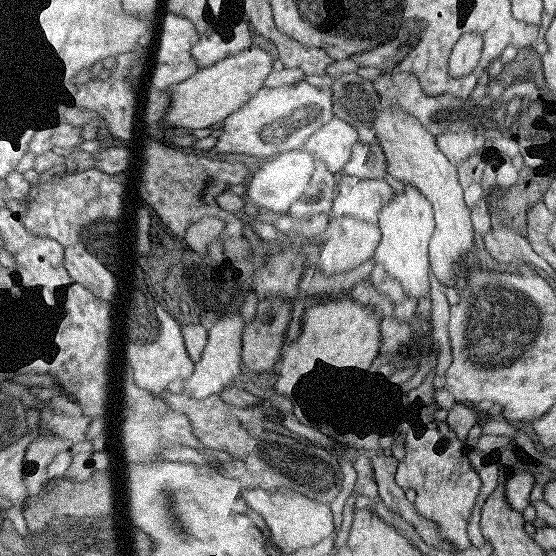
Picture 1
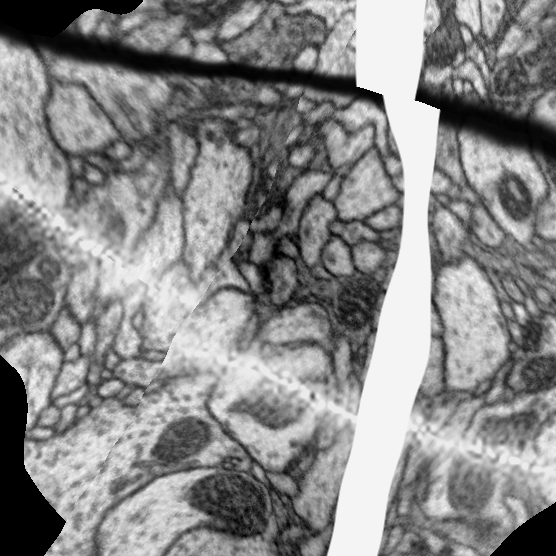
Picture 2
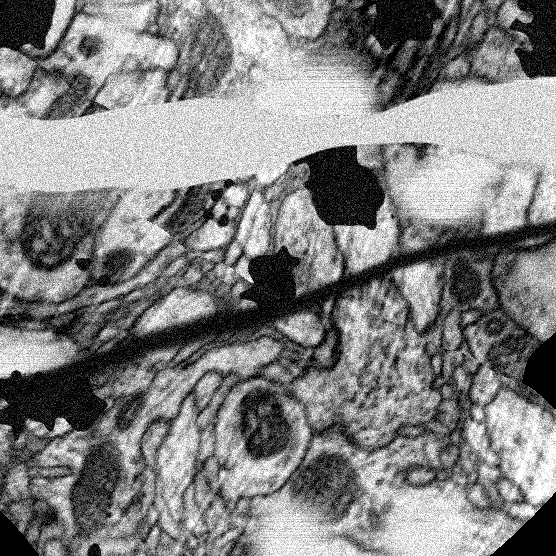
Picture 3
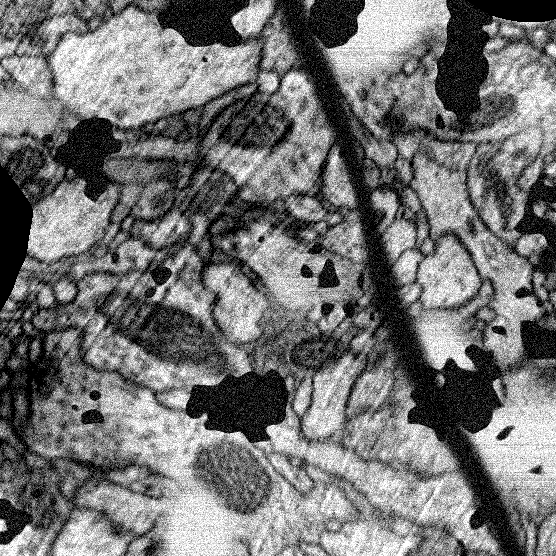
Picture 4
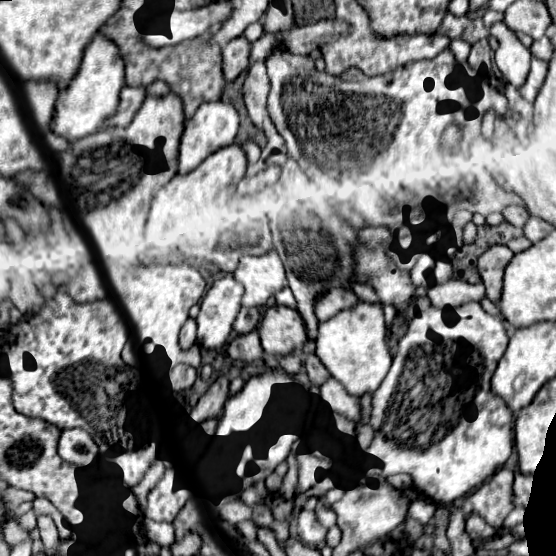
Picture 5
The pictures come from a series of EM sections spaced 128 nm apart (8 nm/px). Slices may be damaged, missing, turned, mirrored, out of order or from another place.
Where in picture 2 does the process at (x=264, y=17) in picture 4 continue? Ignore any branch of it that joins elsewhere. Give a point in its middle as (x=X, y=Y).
(x=77, y=119)

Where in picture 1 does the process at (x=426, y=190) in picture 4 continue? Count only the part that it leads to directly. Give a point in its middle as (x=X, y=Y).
(x=412, y=157)

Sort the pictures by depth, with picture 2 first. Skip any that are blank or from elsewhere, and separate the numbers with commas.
2, 3, 5, 1, 4

